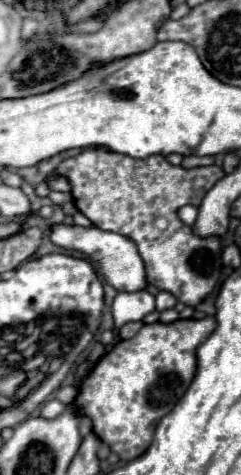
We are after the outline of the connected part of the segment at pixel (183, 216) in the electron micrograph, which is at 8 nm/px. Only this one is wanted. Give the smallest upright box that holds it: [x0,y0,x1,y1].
[178,206,198,226]

